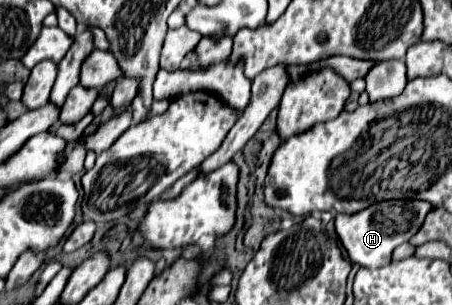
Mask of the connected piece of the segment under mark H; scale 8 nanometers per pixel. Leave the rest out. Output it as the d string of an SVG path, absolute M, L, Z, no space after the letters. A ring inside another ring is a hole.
M414 199L374 203L354 215L336 215L334 219L336 235L344 245L352 263L358 263L360 267L368 267L368 269L380 269L392 261L392 251L398 245L410 241L410 237L422 227L424 217L430 209L432 209L430 203L414 201Z

